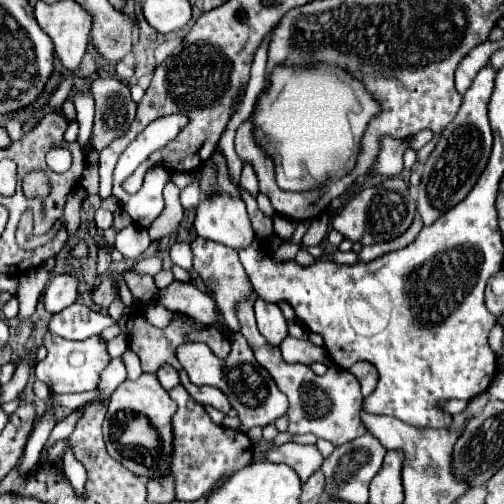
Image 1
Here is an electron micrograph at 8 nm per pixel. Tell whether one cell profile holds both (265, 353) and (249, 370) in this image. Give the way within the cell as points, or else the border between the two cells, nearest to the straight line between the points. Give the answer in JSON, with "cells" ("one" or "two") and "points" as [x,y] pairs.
{"cells":"two","points":[[240,333],[251,346],[258,364],[271,374],[277,387],[286,395],[288,399],[286,416]]}

